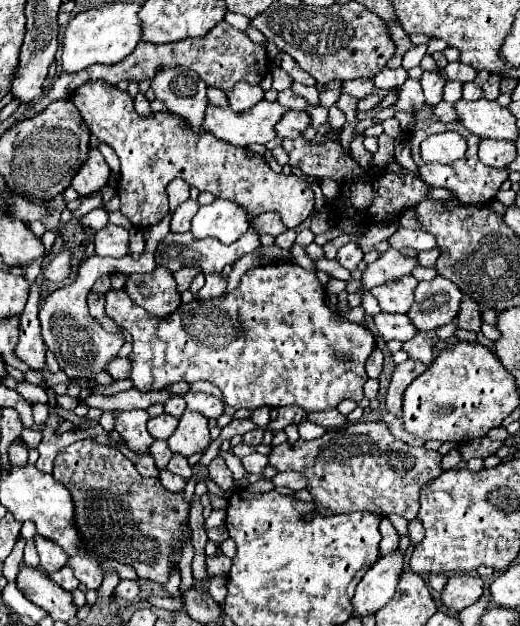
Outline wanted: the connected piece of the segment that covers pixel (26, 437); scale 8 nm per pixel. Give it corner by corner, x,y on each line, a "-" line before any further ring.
26,427
22,429
21,437
25,441
29,450
37,449
42,440
41,432
31,430

